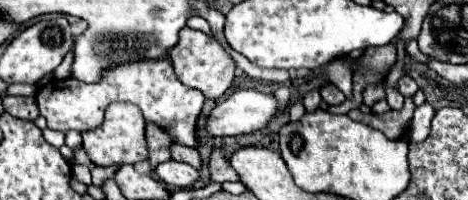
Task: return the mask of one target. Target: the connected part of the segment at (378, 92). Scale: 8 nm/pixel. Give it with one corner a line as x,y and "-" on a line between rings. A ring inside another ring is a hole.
371,85
363,91
363,103
369,107
373,107
381,99
385,99
385,85

